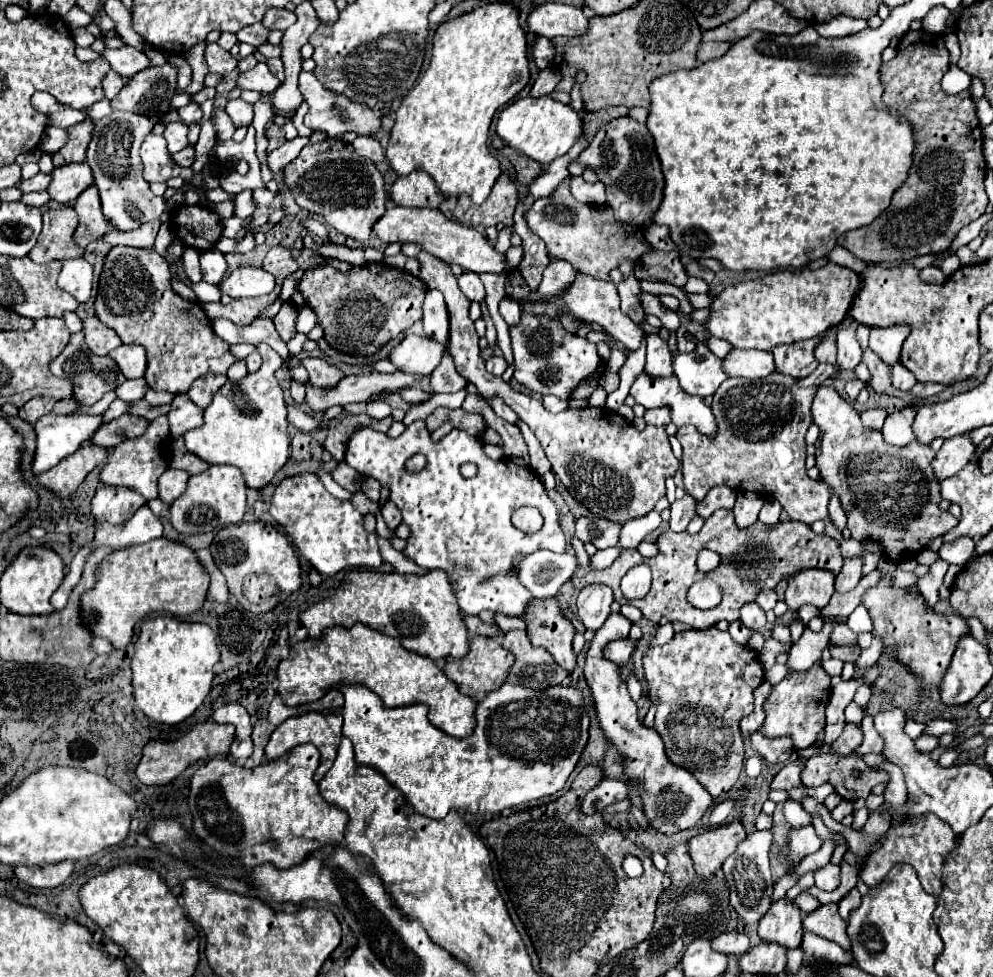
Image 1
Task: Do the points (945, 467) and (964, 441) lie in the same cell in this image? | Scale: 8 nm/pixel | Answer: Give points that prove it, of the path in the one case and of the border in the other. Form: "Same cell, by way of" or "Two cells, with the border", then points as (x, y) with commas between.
Same cell, by way of (955, 454)

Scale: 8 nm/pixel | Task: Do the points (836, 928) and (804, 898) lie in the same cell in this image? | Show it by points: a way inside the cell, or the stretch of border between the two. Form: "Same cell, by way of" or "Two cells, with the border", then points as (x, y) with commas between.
Two cells, with the border (804, 916), (808, 915), (809, 913), (812, 913), (813, 911), (815, 911), (815, 909), (818, 909), (822, 904)

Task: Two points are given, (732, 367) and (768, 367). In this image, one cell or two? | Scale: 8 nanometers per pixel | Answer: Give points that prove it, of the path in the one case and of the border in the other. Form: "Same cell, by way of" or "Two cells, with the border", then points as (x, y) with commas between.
Same cell, by way of (751, 364)

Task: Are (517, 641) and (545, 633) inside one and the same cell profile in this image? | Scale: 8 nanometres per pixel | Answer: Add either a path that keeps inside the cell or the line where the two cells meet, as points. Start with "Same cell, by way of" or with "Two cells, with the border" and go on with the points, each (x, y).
Two cells, with the border (526, 630), (534, 648), (542, 647), (546, 649), (555, 658), (555, 661), (570, 674)

